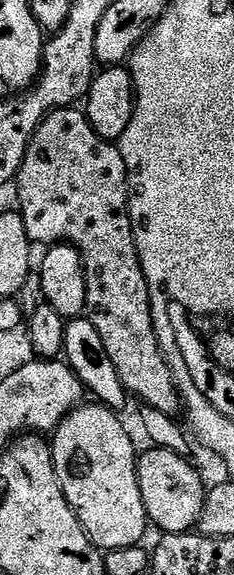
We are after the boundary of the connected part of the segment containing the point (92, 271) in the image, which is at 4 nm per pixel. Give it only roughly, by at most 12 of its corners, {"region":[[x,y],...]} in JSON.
{"region":[[52,110],[19,169],[32,243],[73,244],[128,395],[178,415],[127,165]]}

